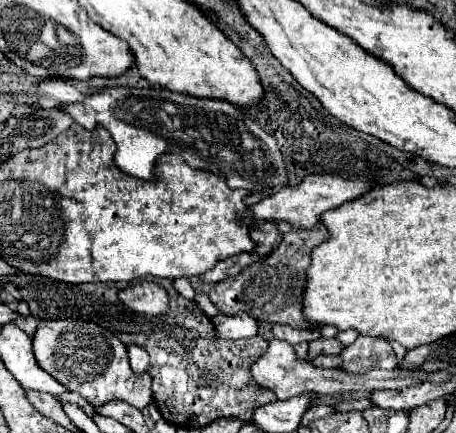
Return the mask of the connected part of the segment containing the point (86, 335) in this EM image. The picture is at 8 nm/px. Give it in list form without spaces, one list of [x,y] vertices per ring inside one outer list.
[[[39,320],[33,336],[37,364],[71,392],[79,392],[93,406],[123,400],[139,410],[151,402],[151,376],[135,374],[127,362],[127,346],[109,330],[83,320]]]

